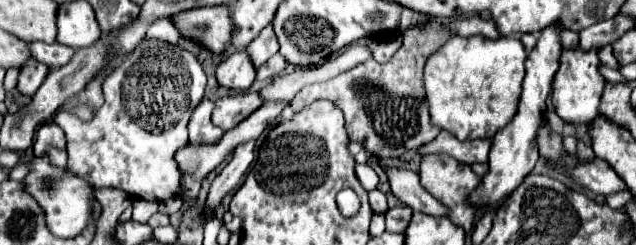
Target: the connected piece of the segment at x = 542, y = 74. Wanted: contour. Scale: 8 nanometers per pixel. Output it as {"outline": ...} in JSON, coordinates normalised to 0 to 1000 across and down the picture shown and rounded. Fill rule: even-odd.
{"outline":[[[863,114],[863,122],[851,131],[844,188],[835,204],[835,220],[825,245],[825,327],[822,327],[816,441],[813,441],[810,473],[803,482],[803,498],[788,539],[781,539],[781,555],[775,563],[775,604],[769,620],[769,702],[766,702],[766,718],[759,718],[750,784],[744,784],[744,800],[737,808],[737,824],[750,849],[756,849],[756,841],[775,849],[775,841],[788,833],[788,816],[794,816],[794,800],[800,800],[844,669],[844,645],[847,645],[844,531],[851,514],[851,490],[854,490],[854,465],[860,441],[857,416],[860,416],[860,392],[866,384],[869,310],[879,278],[882,171],[879,171],[876,131],[879,131],[879,114]]]}

